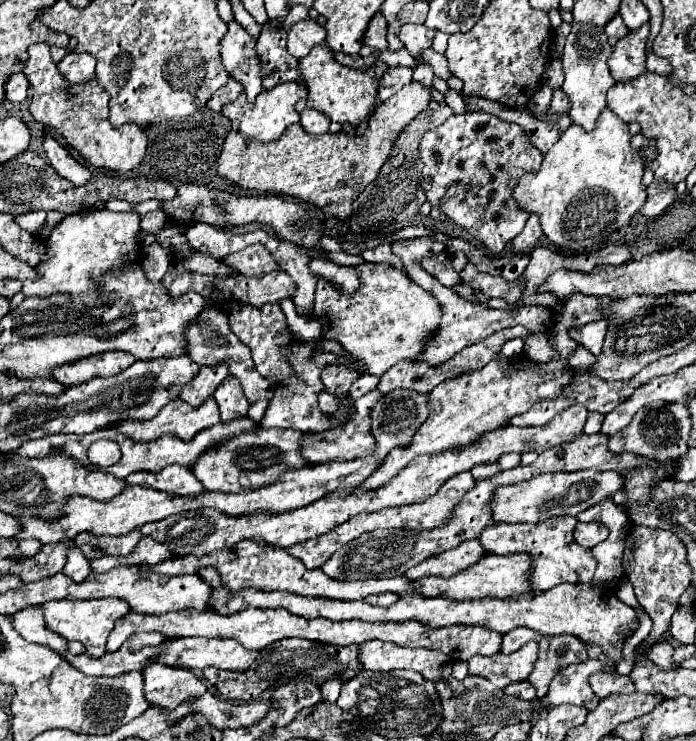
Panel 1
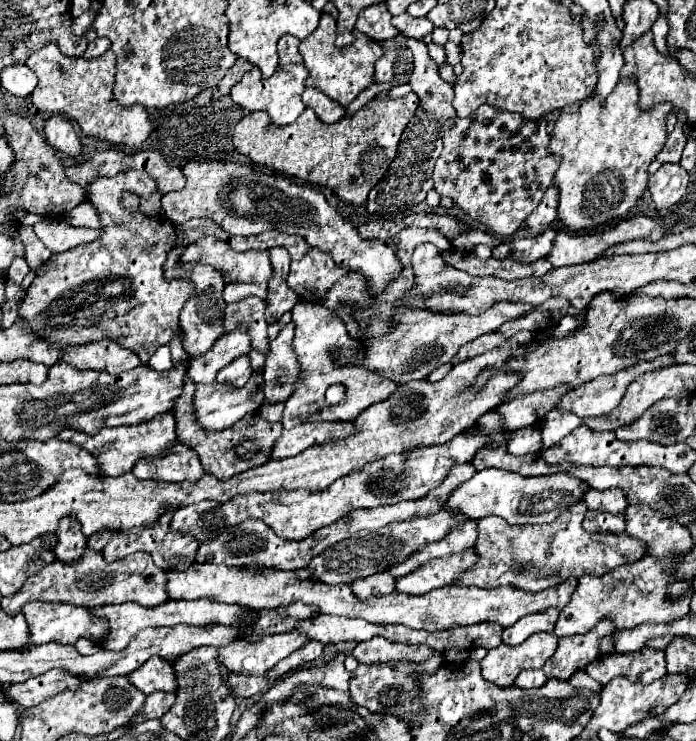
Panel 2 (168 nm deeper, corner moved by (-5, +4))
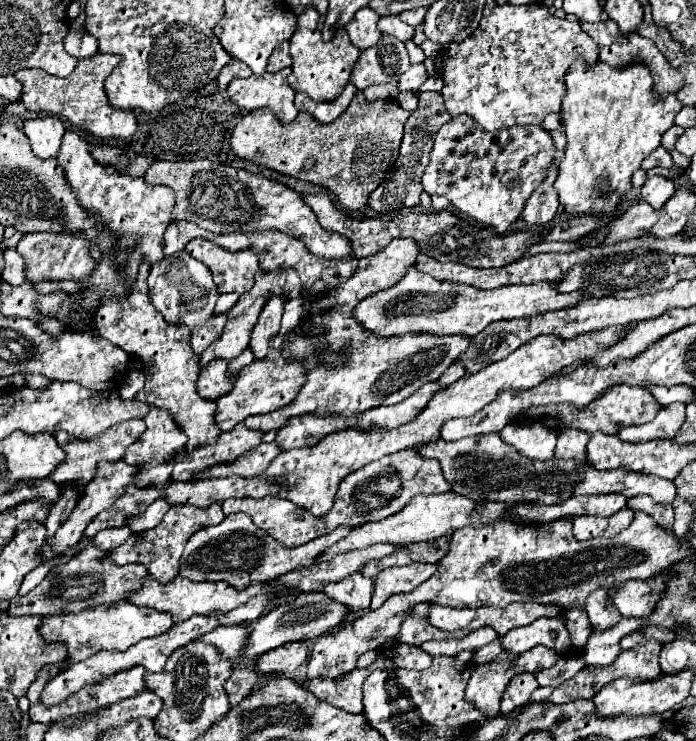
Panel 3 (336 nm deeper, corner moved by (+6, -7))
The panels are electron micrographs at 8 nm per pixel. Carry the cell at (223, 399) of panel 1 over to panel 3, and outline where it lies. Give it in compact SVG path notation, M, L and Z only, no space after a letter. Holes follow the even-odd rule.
M212 360L208 368L200 370L200 380L196 390L206 400L216 400L216 396L224 396L232 390L234 376L228 376L228 360Z

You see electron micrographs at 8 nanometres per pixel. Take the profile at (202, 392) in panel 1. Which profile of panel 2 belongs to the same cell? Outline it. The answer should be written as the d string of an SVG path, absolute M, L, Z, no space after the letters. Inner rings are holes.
M241 325L237 331L225 333L225 337L219 337L215 345L203 353L203 357L195 357L191 361L187 375L193 383L211 383L215 381L215 375L219 369L229 365L233 359L247 355L251 351L251 337L247 337L247 325Z

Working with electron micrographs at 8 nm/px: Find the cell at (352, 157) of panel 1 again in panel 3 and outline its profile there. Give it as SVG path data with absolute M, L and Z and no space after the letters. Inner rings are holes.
M356 92L350 108L332 124L316 124L312 116L300 112L290 124L280 126L278 120L272 118L272 112L260 108L236 124L230 138L230 150L234 156L258 166L324 186L346 210L360 210L370 192L384 182L384 176L396 162L408 116L410 112L400 108L394 100L368 102L362 92Z

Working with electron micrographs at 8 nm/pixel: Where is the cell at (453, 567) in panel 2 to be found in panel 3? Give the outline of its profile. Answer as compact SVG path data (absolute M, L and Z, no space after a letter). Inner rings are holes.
M410 564L410 566L396 566L386 568L376 576L376 592L372 596L370 608L380 608L392 594L406 594L416 590L422 582L426 582L430 576L434 576L438 570L438 564Z

